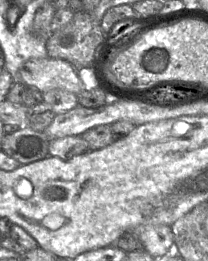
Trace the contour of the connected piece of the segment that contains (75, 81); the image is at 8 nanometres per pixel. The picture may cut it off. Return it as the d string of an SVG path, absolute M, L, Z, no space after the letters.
M49 56L27 61L19 71L19 80L28 88L41 92L62 89L76 95L86 88L87 83L70 63Z

